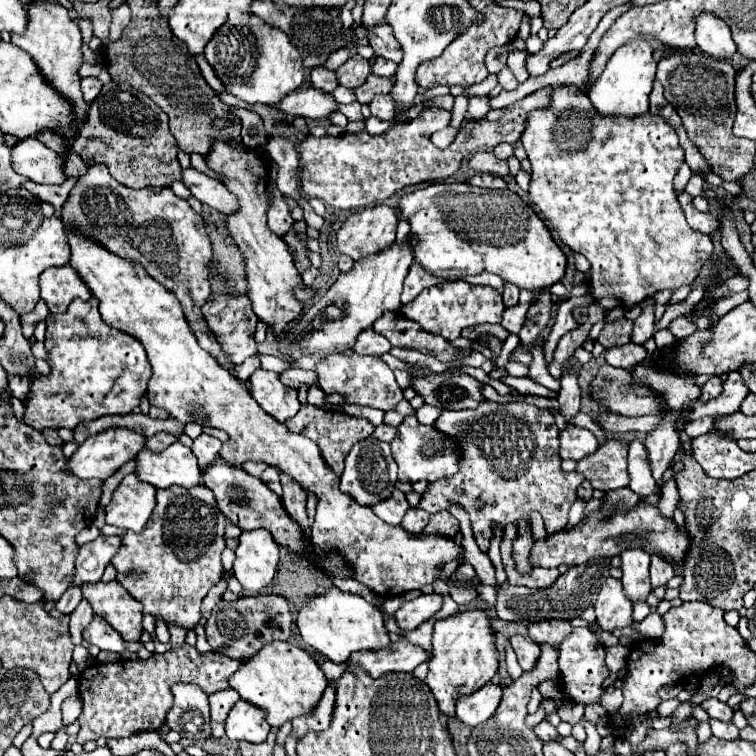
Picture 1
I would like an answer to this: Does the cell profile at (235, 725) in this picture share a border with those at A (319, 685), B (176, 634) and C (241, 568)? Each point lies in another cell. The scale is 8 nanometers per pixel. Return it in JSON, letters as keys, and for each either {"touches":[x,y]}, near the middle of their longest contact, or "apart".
{"A":{"touches":[259,708]},"B":"apart","C":"apart"}

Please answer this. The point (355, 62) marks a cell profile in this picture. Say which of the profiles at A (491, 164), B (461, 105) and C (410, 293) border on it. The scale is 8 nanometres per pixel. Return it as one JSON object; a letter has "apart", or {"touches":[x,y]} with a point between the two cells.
{"A":"apart","B":"apart","C":"apart"}

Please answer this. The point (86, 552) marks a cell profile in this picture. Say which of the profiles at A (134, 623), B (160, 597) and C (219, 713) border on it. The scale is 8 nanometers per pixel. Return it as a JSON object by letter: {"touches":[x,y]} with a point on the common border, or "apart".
{"A":{"touches":[90,582]},"B":{"touches":[118,550]},"C":"apart"}

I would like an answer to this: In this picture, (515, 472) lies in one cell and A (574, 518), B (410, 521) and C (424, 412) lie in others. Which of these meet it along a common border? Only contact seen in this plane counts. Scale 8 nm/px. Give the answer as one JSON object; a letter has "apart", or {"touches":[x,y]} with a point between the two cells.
{"A":{"touches":[568,512]},"B":{"touches":[424,509]},"C":{"touches":[437,417]}}

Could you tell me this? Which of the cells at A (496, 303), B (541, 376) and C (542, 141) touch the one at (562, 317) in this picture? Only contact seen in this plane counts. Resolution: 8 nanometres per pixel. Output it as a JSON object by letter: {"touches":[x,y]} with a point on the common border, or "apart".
{"A":"apart","B":{"touches":[543,355]},"C":{"touches":[591,296]}}

